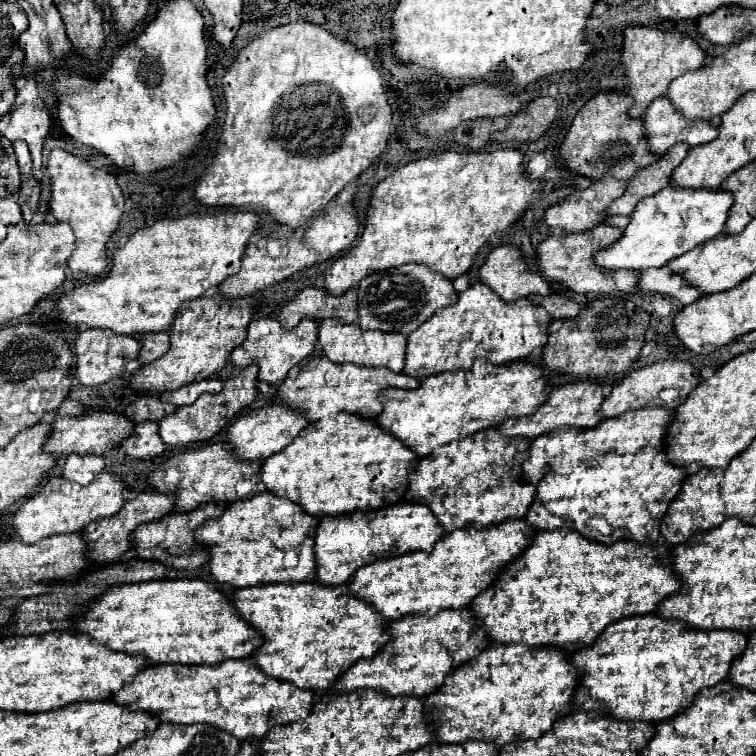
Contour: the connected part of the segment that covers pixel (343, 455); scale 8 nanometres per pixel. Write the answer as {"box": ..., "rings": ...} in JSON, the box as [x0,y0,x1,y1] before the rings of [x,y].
{"box":[260,413,420,517],"rings":[[[338,413],[328,419],[310,423],[304,433],[292,441],[284,451],[264,459],[260,479],[278,497],[286,497],[298,503],[312,517],[336,517],[352,511],[374,511],[382,505],[400,503],[404,499],[404,489],[408,489],[408,475],[416,469],[420,457],[404,447],[402,441],[392,437],[388,431],[378,427],[376,419],[356,417],[356,413]]]}

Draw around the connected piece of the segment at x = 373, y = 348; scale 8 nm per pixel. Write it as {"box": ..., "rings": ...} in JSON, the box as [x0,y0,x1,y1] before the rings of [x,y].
{"box":[320,319,406,371],"rings":[[[324,319],[320,321],[320,345],[324,347],[324,355],[334,363],[356,363],[364,367],[388,367],[392,371],[404,369],[406,357],[406,335],[402,333],[380,333],[360,329],[356,323],[342,323],[340,319]]]}

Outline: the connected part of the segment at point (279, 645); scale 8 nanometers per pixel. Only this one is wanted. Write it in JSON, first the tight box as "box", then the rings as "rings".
{"box":[232,583,388,691],"rings":[[[272,583],[272,585],[254,585],[254,587],[246,587],[246,589],[236,589],[234,593],[234,601],[232,605],[238,609],[242,619],[248,619],[248,623],[258,629],[264,635],[264,645],[252,655],[252,659],[256,661],[256,665],[270,677],[278,677],[280,681],[288,681],[296,687],[302,689],[310,689],[310,691],[328,691],[334,683],[336,677],[340,677],[340,673],[344,673],[346,669],[352,667],[352,661],[358,661],[360,657],[372,657],[372,653],[380,653],[380,645],[384,645],[384,641],[388,641],[388,633],[384,633],[384,629],[388,629],[388,621],[368,603],[362,599],[356,599],[348,585],[322,585],[322,583]]]}

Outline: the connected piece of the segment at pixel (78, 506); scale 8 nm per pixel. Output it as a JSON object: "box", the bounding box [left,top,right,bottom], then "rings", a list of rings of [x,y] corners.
{"box":[14,471,126,545],"rings":[[[106,471],[100,473],[96,481],[88,487],[66,481],[64,477],[50,477],[38,487],[34,497],[24,501],[22,509],[14,515],[14,529],[28,545],[58,533],[80,533],[90,521],[110,517],[116,511],[120,511],[126,503],[124,491],[126,491],[124,479],[120,475]]]}

